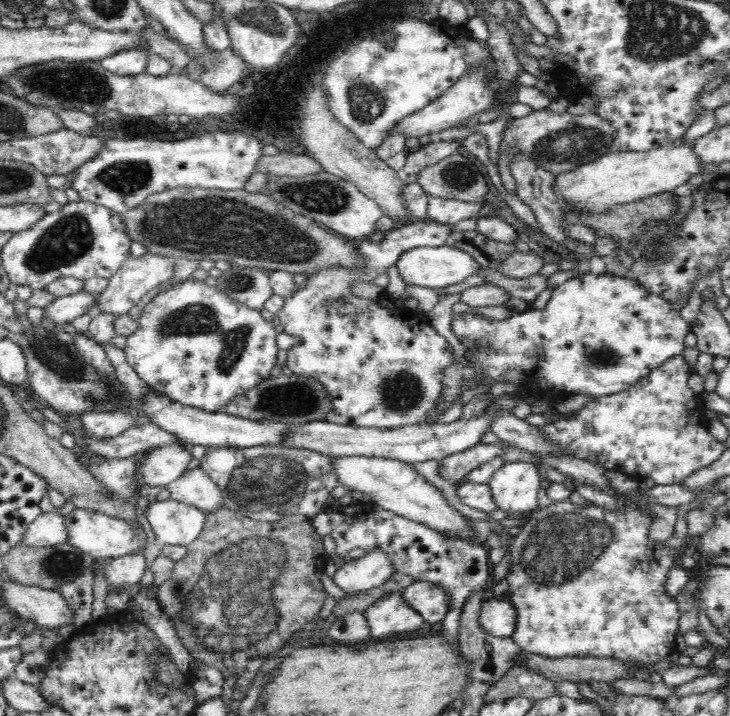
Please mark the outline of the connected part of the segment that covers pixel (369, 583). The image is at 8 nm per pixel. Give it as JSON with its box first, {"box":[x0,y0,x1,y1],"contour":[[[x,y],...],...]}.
{"box":[331,551,396,594],"contour":[[[373,551],[358,560],[345,563],[331,578],[345,594],[354,594],[382,586],[394,573],[396,571],[388,555]]]}

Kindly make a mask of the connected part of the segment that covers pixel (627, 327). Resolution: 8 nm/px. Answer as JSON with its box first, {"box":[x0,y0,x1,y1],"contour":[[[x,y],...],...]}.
{"box":[450,273,691,400],"contour":[[[592,273],[578,275],[570,280],[564,281],[559,284],[556,289],[553,290],[552,298],[548,300],[546,307],[543,310],[537,310],[534,308],[515,312],[512,310],[512,315],[504,320],[492,320],[482,314],[477,314],[474,309],[466,309],[459,307],[453,310],[452,320],[450,322],[452,332],[459,338],[461,342],[473,342],[473,349],[469,352],[473,352],[475,356],[475,364],[479,368],[479,376],[481,376],[481,382],[479,386],[481,389],[486,389],[496,382],[512,382],[512,384],[519,384],[522,388],[521,394],[525,392],[539,392],[542,397],[551,396],[554,400],[562,400],[563,398],[572,396],[573,394],[580,394],[580,396],[604,396],[608,394],[616,394],[630,388],[635,382],[638,382],[641,378],[644,378],[647,374],[650,374],[651,370],[662,366],[663,362],[666,362],[668,358],[672,358],[677,354],[684,352],[684,337],[688,332],[691,332],[691,325],[684,320],[680,313],[672,309],[671,302],[662,298],[658,294],[650,293],[648,290],[637,286],[636,278],[634,276],[620,277],[611,273],[604,273],[602,275],[595,275]]]}

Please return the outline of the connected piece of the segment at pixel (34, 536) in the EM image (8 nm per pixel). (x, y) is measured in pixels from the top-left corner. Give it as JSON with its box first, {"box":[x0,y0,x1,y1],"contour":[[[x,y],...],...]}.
{"box":[20,512,68,547],"contour":[[[48,512],[34,520],[20,541],[20,546],[54,547],[66,544],[68,529],[66,521],[60,512]]]}

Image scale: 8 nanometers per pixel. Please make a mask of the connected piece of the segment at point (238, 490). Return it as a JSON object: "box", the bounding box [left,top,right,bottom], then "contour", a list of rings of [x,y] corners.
{"box":[199,445,342,519],"contour":[[[260,445],[255,447],[207,447],[206,454],[201,458],[199,467],[207,472],[222,490],[226,506],[232,510],[247,510],[249,513],[257,513],[264,509],[278,512],[284,518],[288,514],[302,514],[309,519],[314,518],[318,512],[328,508],[328,499],[332,497],[333,488],[342,486],[338,483],[333,473],[331,462],[335,459],[329,454],[320,454],[307,448],[292,448],[280,445]]]}

